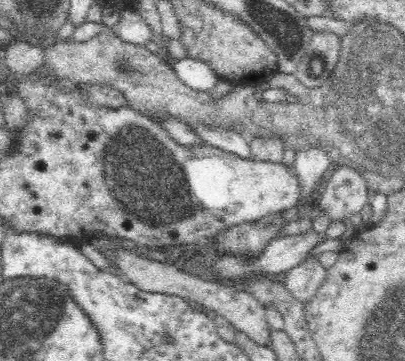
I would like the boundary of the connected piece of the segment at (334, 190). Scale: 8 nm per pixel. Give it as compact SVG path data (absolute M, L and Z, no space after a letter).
M336 166L332 176L322 184L321 191L316 205L319 211L328 214L330 222L344 222L369 203L367 183L359 167Z

